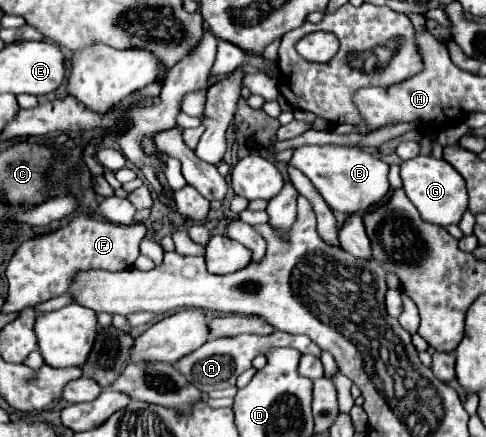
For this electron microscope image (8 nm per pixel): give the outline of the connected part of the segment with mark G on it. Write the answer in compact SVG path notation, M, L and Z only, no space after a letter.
M423 155L403 161L401 179L403 179L405 195L419 209L423 221L429 221L429 223L441 225L441 227L459 225L459 221L469 205L469 197L467 197L469 193L467 193L465 179L447 161L435 159L435 157L423 157Z

